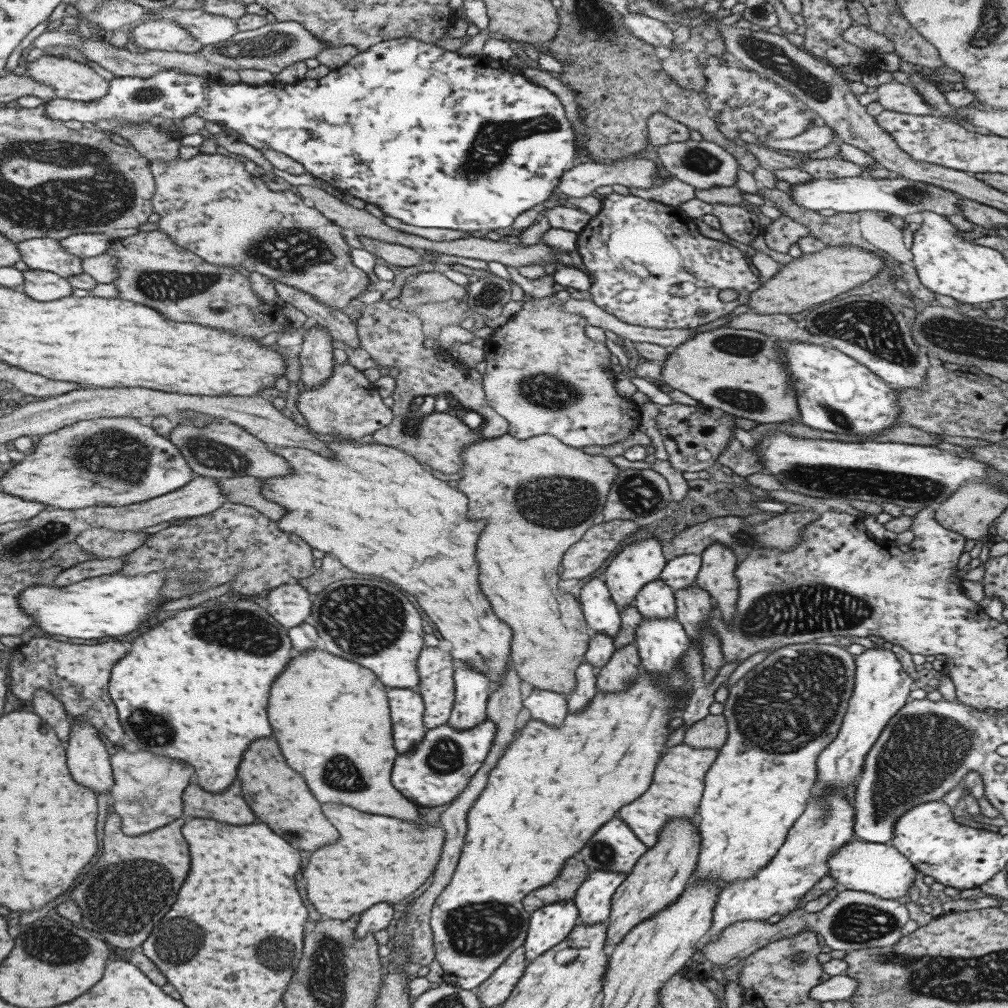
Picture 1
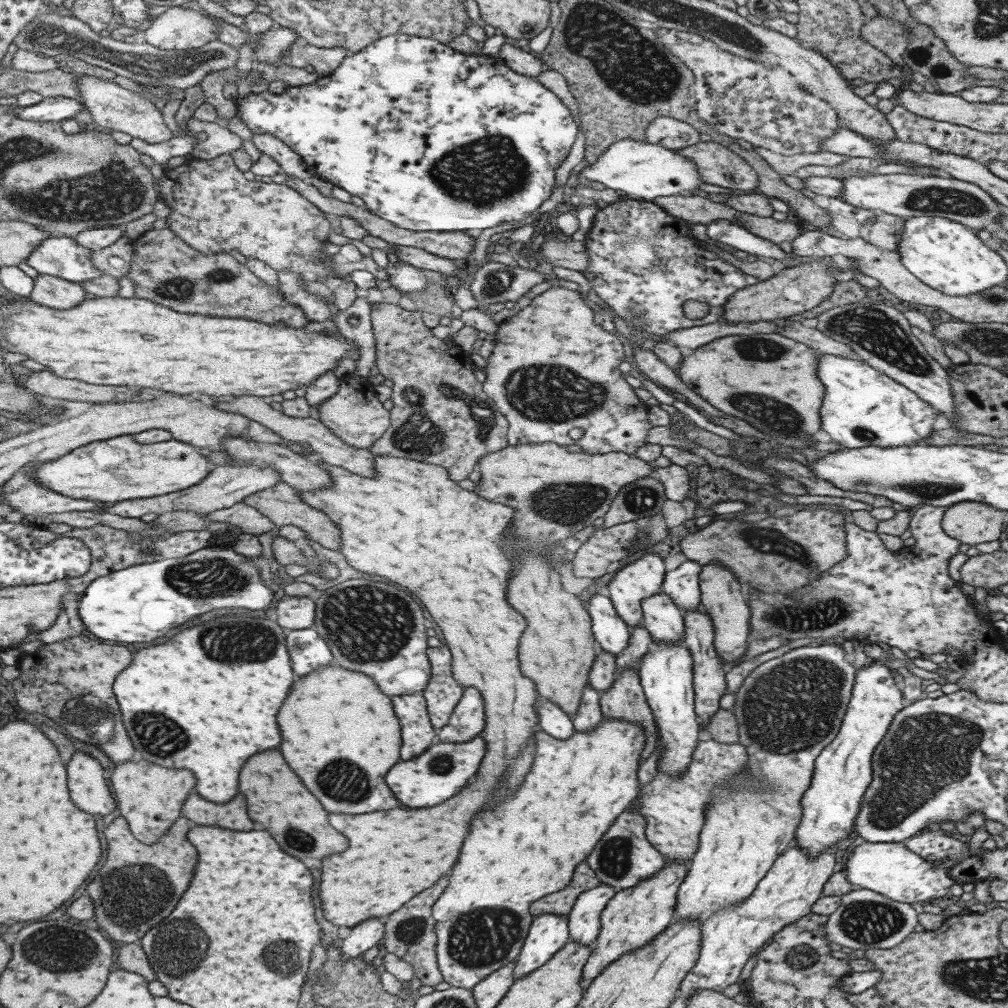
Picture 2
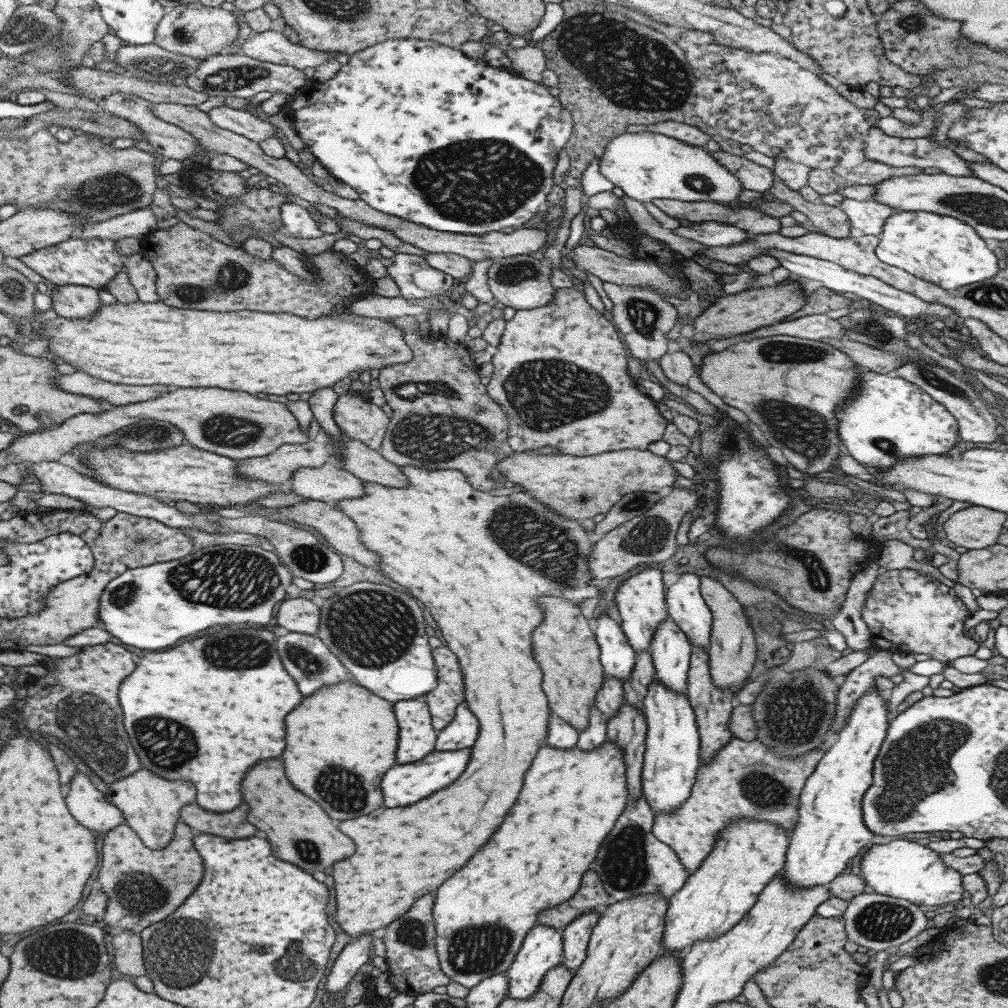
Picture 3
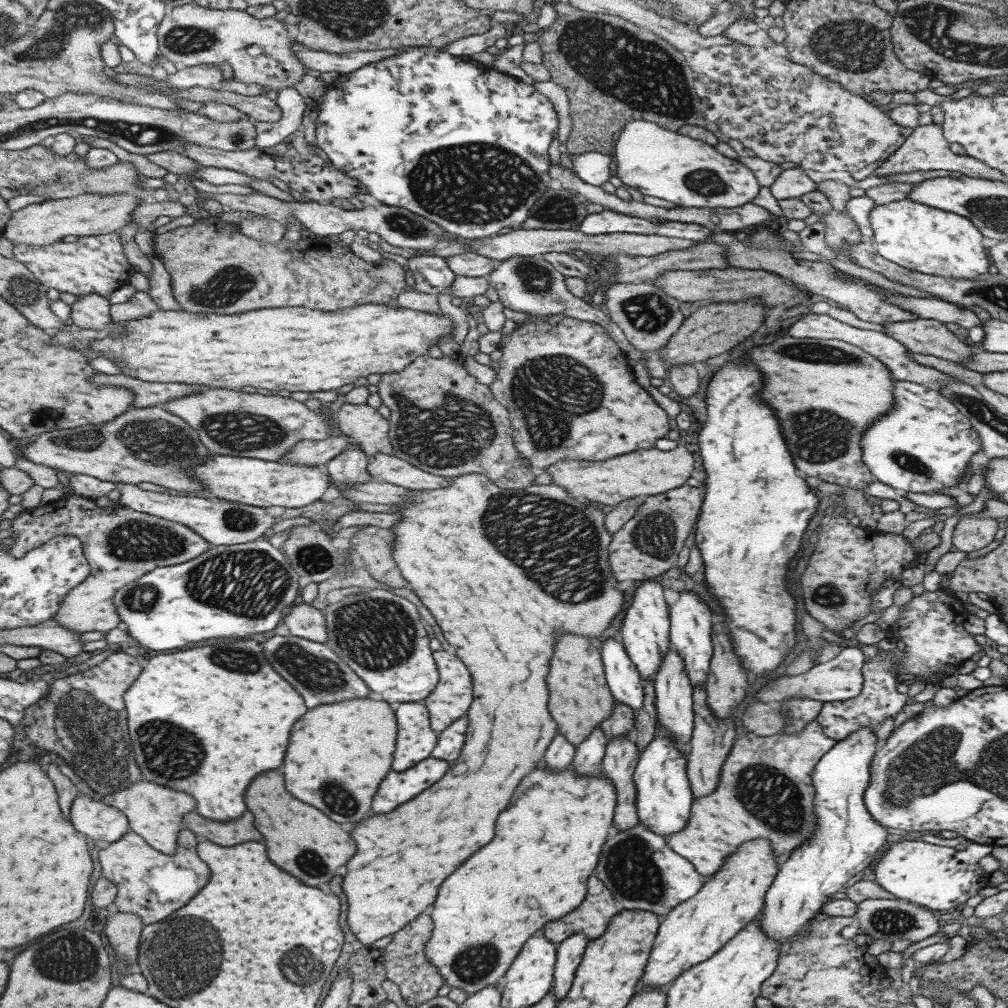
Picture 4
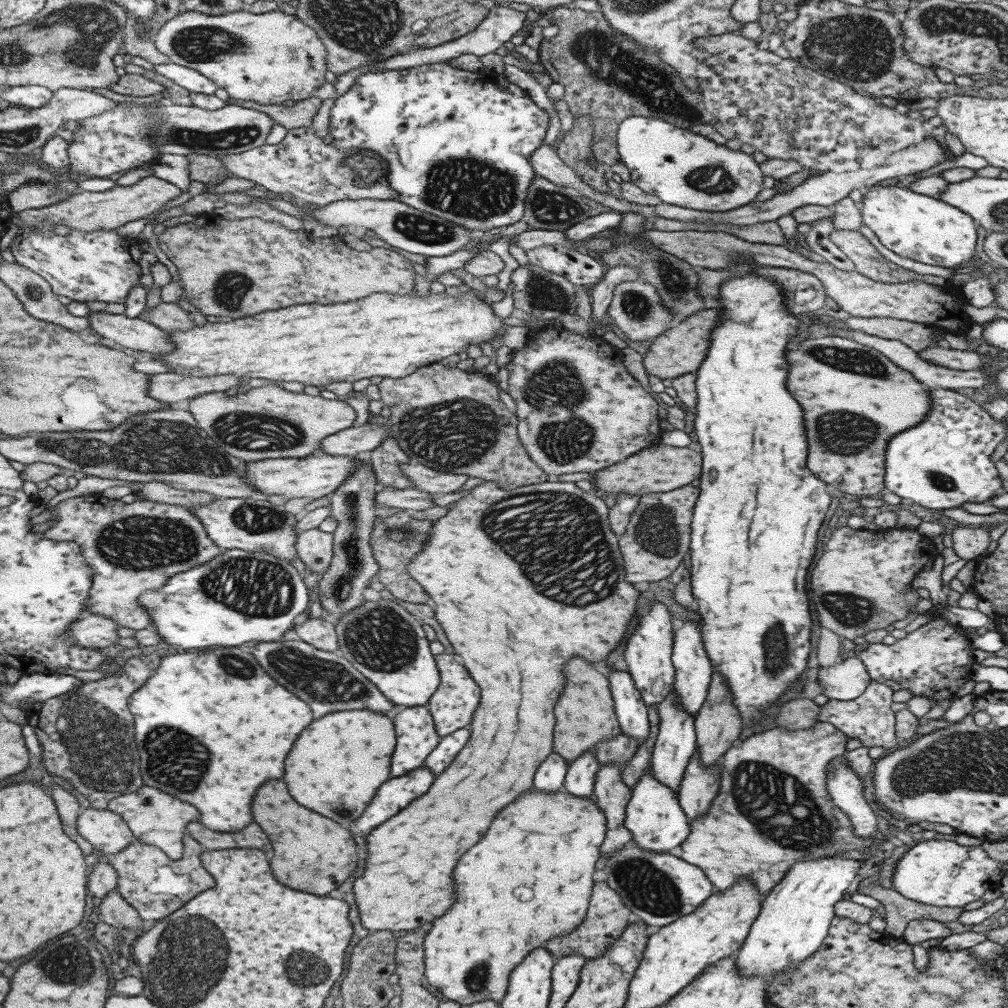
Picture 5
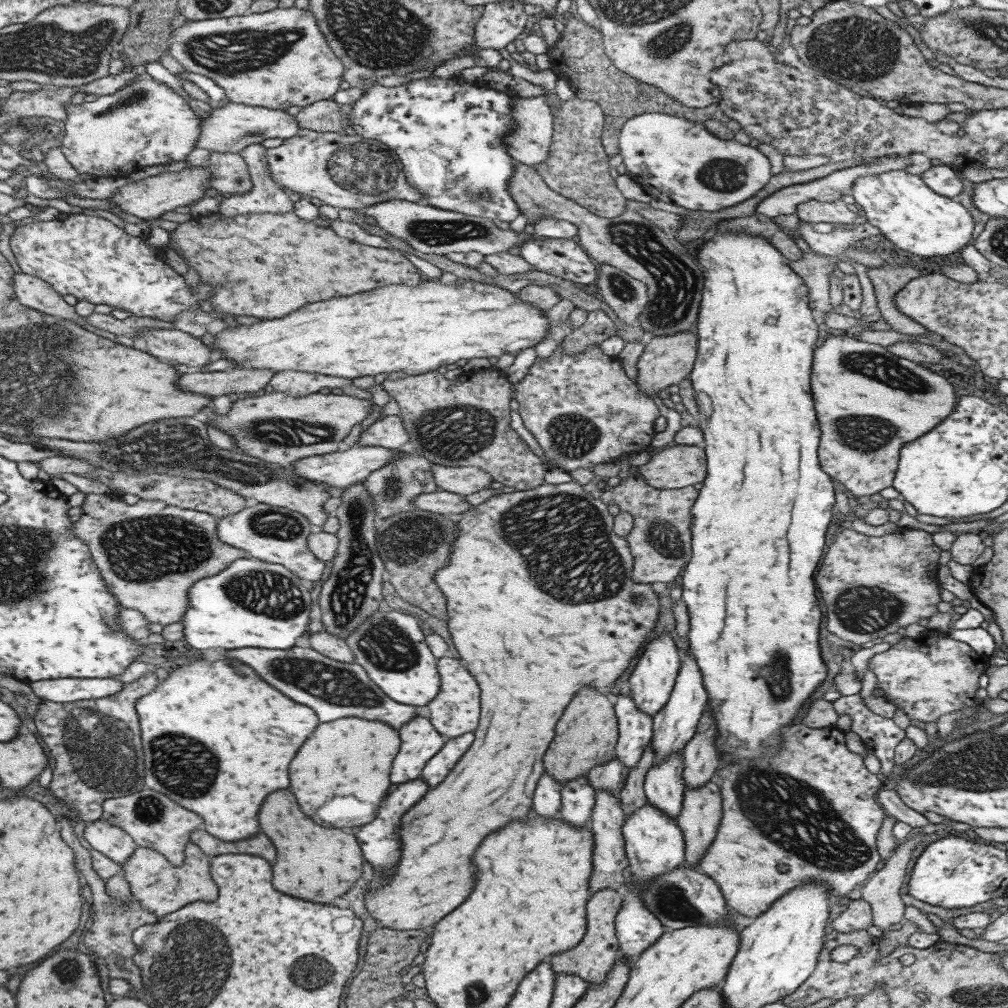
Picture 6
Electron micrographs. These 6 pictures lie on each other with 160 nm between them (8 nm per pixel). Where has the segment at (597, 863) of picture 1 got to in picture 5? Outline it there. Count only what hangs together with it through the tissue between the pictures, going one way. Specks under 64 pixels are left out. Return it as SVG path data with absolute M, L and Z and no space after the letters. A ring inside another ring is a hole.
M633 839L621 848L614 850L606 859L600 860L597 867L605 874L607 886L619 895L621 902L627 907L632 918L643 921L646 925L662 927L672 923L678 916L694 911L696 906L699 906L715 891L700 868L666 852L646 851L638 847Z

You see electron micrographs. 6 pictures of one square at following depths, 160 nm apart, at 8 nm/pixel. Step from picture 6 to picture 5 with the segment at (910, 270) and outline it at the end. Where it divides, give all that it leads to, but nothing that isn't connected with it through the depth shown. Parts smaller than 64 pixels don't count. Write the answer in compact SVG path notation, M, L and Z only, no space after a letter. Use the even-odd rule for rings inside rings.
M833 229L828 237L851 260L855 266L855 271L871 280L887 284L895 284L905 280L918 280L937 286L949 284L945 278L905 271L905 269L889 262L858 230Z

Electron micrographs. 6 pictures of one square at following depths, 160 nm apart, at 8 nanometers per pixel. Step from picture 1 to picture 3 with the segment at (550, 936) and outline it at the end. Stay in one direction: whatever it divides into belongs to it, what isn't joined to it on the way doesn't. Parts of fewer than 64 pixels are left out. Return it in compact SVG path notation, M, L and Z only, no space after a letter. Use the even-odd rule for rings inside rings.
M549 925L533 926L524 936L512 964L504 972L508 986L506 996L514 999L524 999L532 992L535 992L537 986L541 984L545 972L549 972L549 968L553 968L561 962L561 952L562 931L560 929L550 927Z

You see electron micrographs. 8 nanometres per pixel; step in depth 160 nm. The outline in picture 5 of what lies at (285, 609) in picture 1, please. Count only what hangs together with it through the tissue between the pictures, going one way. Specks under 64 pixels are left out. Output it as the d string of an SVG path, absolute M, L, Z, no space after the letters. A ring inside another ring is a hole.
M308 616L304 622L293 626L292 629L299 640L324 651L337 652L336 632L329 620L326 621L319 616L318 618Z

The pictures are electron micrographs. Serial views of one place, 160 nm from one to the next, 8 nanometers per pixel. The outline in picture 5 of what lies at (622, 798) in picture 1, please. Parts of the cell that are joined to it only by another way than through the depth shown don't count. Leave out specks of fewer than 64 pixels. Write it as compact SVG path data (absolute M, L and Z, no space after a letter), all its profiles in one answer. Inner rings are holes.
M531 788L531 790L527 790L527 792L521 792L521 796L517 796L517 800L513 800L513 804L507 804L505 808L501 808L499 812L497 812L497 816L493 818L493 822L491 822L491 826L489 826L489 830L485 832L485 836L477 842L477 846L473 846L473 848L469 848L467 850L467 854L463 854L461 858L459 858L459 862L457 862L457 866L455 866L455 870L453 870L453 890L455 890L455 902L447 908L447 912L443 914L443 916L439 916L437 920L432 920L432 928L429 932L425 933L423 937L423 959L424 959L424 977L427 983L435 988L437 991L441 992L441 994L448 998L448 1000L454 1000L460 1006L467 1006L469 1004L473 1004L473 1002L477 1002L480 1000L494 1000L499 1002L504 995L505 989L509 984L509 972L513 972L513 968L523 960L523 956L527 954L527 952L531 952L533 948L537 948L537 946L543 946L543 942L545 940L549 940L549 938L553 938L553 936L563 936L568 932L571 932L582 920L586 913L586 908L590 899L590 892L592 889L592 884L594 883L591 881L591 874L595 872L598 866L598 862L601 860L600 858L600 846L602 840L604 839L604 834L606 831L606 818L604 812L596 805L596 802L593 799L585 798L585 797L578 797L572 794L565 792L565 790L561 789L553 794L541 794L539 790L535 790L535 788ZM525 888L525 890L523 890ZM517 892L525 892L525 896L527 896L527 900L521 900L519 896L517 896ZM529 892L531 892L531 896L527 896Z

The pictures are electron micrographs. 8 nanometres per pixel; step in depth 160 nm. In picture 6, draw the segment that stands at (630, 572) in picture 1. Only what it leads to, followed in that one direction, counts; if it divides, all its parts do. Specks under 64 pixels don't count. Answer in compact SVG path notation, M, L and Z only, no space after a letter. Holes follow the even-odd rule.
M667 631L660 632L656 638L650 642L647 641L641 647L641 654L629 676L629 695L631 695L637 710L651 718L658 710L661 710L669 698L679 667L679 654L677 654L673 639Z

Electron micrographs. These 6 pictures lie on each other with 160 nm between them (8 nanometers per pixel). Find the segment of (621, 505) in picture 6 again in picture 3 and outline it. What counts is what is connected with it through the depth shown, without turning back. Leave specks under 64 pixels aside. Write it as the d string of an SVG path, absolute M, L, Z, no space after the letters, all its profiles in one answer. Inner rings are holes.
M673 488L671 493L659 498L649 511L631 518L598 537L587 555L587 566L592 578L615 578L641 564L663 562L673 555L677 546L675 535L685 513L691 513L697 505L695 488Z

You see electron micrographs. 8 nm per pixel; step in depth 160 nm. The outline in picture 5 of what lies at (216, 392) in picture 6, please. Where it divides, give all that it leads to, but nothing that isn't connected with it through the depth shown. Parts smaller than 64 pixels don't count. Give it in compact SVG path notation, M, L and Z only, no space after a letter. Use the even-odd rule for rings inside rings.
M167 372L153 374L148 386L149 396L153 396L153 400L179 402L208 392L223 392L239 382L249 384L250 381L237 376L181 376Z

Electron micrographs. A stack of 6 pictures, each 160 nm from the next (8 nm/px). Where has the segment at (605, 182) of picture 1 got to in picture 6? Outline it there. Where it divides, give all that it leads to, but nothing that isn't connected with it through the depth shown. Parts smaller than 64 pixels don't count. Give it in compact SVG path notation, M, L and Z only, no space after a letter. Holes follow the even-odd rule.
M641 114L629 118L618 134L618 154L626 168L625 174L641 186L645 195L687 210L713 212L739 204L761 190L771 176L769 161L756 148L733 139L717 139L701 123L687 122L665 114Z

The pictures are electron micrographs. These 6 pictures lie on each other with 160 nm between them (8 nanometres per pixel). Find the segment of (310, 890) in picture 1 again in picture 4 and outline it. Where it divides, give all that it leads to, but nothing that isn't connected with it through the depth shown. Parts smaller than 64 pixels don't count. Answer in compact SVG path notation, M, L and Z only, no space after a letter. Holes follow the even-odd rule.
M463 474L448 480L451 482L447 486L421 490L419 494L412 492L407 500L395 504L401 521L393 524L389 531L395 535L392 557L399 574L431 612L445 640L455 646L455 656L471 674L473 702L465 714L468 725L463 750L459 758L448 765L445 776L409 800L409 804L401 804L387 814L371 814L359 820L349 832L357 852L345 864L341 890L347 896L345 922L362 946L396 933L435 900L441 880L493 838L497 814L509 804L519 780L541 760L557 732L545 708L547 686L543 682L549 656L553 654L551 634L569 632L588 639L597 638L623 608L623 594L615 589L617 581L607 566L607 542L611 542L611 534L605 531L601 510L595 510L585 500L569 497L565 488L552 483L501 491L479 474ZM485 520L489 520L489 526L485 526ZM551 528L555 530L551 532ZM545 532L551 532L547 542ZM575 556L579 556L579 564ZM579 568L595 568L595 578L581 574Z

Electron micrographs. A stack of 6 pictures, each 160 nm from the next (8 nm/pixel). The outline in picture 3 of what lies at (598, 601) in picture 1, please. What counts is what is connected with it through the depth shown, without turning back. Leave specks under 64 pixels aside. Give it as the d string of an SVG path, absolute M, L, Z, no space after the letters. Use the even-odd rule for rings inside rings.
M607 614L596 618L594 639L600 652L599 660L605 675L618 678L622 684L630 677L635 652L625 638L620 624Z

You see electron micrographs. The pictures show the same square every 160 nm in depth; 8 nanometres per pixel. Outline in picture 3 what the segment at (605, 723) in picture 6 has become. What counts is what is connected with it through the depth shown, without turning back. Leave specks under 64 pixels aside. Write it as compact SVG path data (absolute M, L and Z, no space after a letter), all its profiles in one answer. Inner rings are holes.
M539 596L535 600L541 608L543 608L543 620L541 624L531 632L531 648L533 648L533 660L537 662L543 680L541 680L541 688L547 696L549 708L551 712L555 712L559 718L572 726L577 732L583 730L587 726L587 717L589 714L589 707L594 706L594 698L597 690L601 686L604 672L602 664L599 660L599 649L594 634L589 629L587 619L579 614L580 608L563 600L557 596Z

